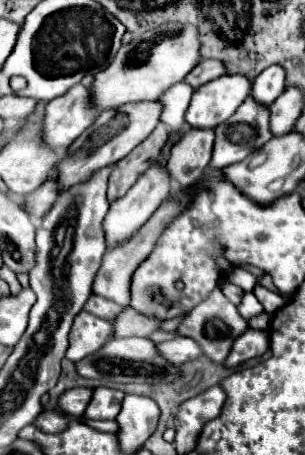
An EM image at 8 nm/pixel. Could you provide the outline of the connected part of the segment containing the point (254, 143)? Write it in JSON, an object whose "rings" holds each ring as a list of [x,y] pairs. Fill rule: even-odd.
{"rings":[[[248,96],[240,106],[238,110],[232,114],[232,118],[228,118],[226,122],[222,122],[220,126],[214,128],[216,132],[216,140],[214,140],[214,152],[212,152],[212,160],[210,160],[210,166],[212,168],[226,168],[230,164],[236,164],[240,160],[244,160],[250,152],[258,150],[260,146],[264,146],[272,134],[270,134],[270,126],[268,126],[268,108],[260,106],[254,102],[252,96]]]}

